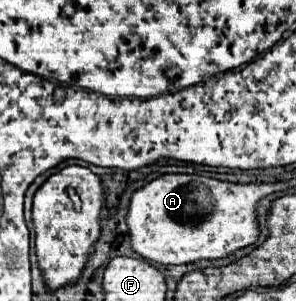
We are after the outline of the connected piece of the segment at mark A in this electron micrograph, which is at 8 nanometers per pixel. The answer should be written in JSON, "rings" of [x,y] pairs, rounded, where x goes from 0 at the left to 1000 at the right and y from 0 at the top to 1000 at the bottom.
{"rings":[[[632,575],[537,581],[463,628],[436,661],[422,741],[436,761],[443,827],[503,874],[551,880],[767,854],[774,841],[861,807],[875,761],[855,714],[855,674],[872,674],[922,635],[929,615],[916,608],[801,615]]]}

